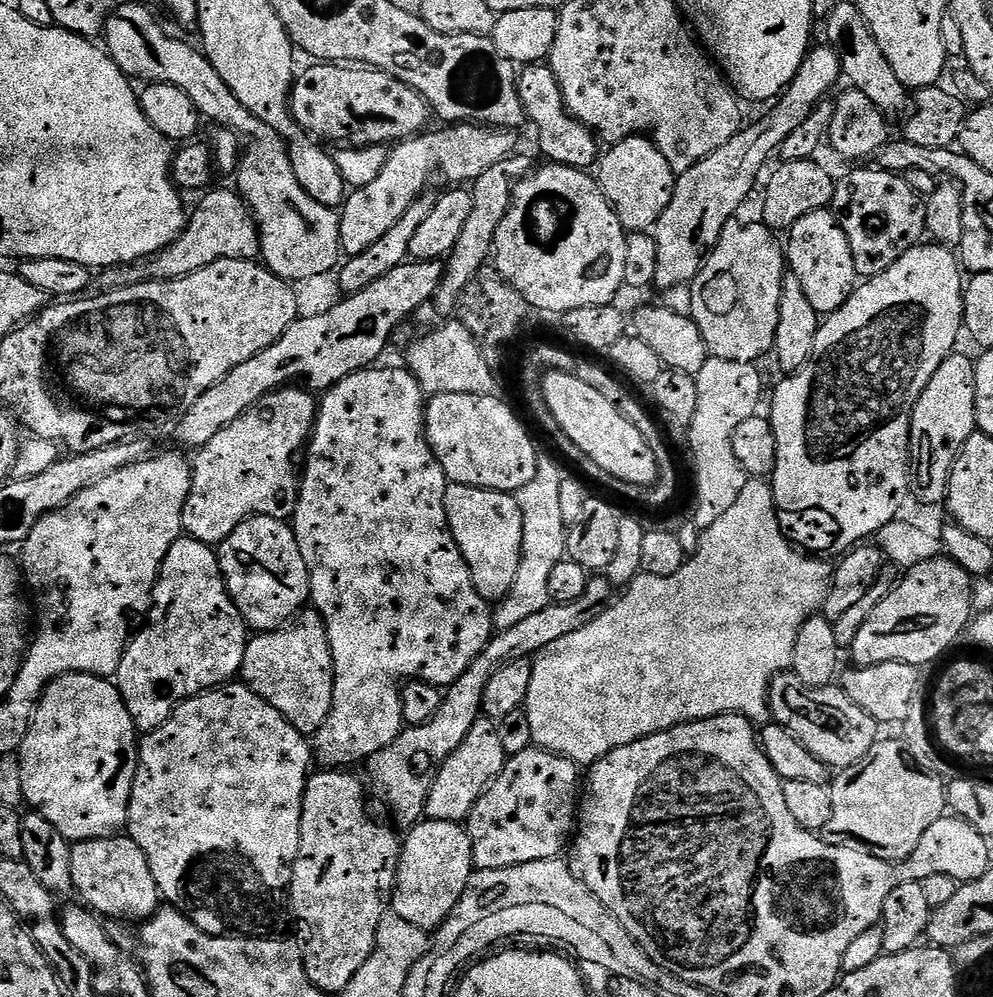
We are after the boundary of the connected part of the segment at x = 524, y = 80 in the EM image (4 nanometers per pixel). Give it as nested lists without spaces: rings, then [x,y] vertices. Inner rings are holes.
[[[547,63],[527,65],[516,81],[518,94],[522,98],[524,114],[529,125],[536,127],[536,140],[545,161],[571,168],[592,170],[597,167],[602,155],[602,144],[596,133],[582,122],[578,122],[564,105],[564,95]]]

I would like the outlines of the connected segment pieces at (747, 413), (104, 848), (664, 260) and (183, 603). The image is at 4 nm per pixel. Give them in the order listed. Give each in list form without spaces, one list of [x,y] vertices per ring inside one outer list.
[[[712,356],[704,363],[696,376],[698,386],[698,407],[694,410],[694,418],[686,429],[688,448],[692,451],[692,468],[696,471],[696,521],[697,529],[703,530],[714,526],[734,502],[738,502],[738,494],[742,494],[742,486],[749,480],[742,470],[738,458],[734,458],[734,430],[746,418],[757,415],[760,404],[760,391],[764,388],[764,380],[755,363],[726,362],[722,358]]]
[[[127,834],[97,840],[78,840],[72,844],[70,874],[75,895],[80,895],[91,911],[121,922],[143,922],[162,906],[160,887],[154,882],[146,854]]]
[[[831,46],[823,47],[813,47],[809,51],[796,77],[780,93],[775,103],[769,107],[773,108],[761,120],[754,121],[749,128],[748,125],[741,127],[740,132],[734,134],[734,138],[730,138],[730,142],[726,142],[726,146],[718,146],[718,150],[714,150],[714,154],[702,158],[702,162],[698,162],[690,170],[677,175],[676,185],[672,187],[670,206],[666,206],[666,210],[658,218],[654,229],[658,246],[658,274],[655,282],[657,289],[663,290],[669,288],[671,284],[688,284],[695,280],[708,253],[716,247],[722,230],[726,225],[733,223],[735,216],[732,215],[747,202],[748,195],[751,194],[752,187],[755,186],[756,179],[759,178],[760,171],[764,168],[764,163],[774,156],[774,153],[782,146],[782,142],[786,142],[786,138],[790,138],[790,134],[794,134],[794,130],[798,130],[798,126],[802,126],[802,122],[806,122],[806,118],[817,106],[825,103],[833,95],[832,87],[838,82],[841,83],[842,80],[840,55]]]
[[[191,538],[178,539],[174,546],[170,546],[152,591],[152,607],[146,613],[147,620],[148,625],[129,639],[128,648],[114,677],[120,696],[126,702],[126,710],[130,710],[130,718],[144,734],[165,724],[185,700],[235,681],[240,676],[240,667],[250,639],[248,624],[228,593],[219,555],[213,545]]]

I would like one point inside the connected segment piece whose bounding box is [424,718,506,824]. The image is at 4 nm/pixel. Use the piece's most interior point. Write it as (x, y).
(469, 771)

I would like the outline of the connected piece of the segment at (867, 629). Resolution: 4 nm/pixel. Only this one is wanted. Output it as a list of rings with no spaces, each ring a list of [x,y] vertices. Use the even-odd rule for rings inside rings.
[[[944,554],[907,569],[892,592],[874,606],[870,618],[862,622],[850,649],[851,663],[862,668],[882,662],[934,663],[963,632],[965,635],[973,619],[972,582],[973,577]]]

